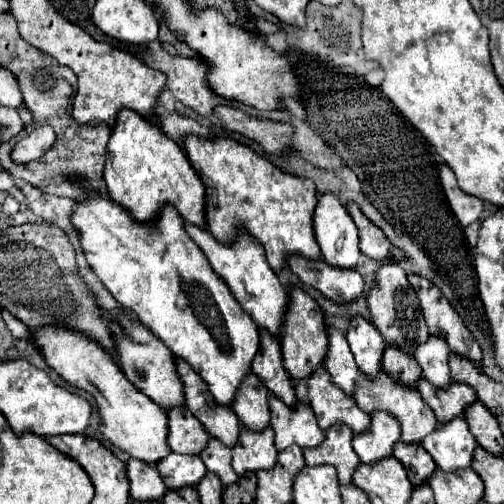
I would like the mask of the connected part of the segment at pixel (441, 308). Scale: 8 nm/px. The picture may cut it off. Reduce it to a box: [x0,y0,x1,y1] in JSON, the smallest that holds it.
[408,272,482,364]

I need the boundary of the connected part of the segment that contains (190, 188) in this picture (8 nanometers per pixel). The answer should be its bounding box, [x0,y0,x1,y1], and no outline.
[104,108,204,226]

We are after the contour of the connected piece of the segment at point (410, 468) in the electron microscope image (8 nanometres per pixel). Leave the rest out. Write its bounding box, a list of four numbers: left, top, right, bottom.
[392,440,436,486]

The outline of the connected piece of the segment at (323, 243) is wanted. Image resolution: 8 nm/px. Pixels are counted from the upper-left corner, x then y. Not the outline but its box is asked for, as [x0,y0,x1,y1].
[312,194,360,268]

